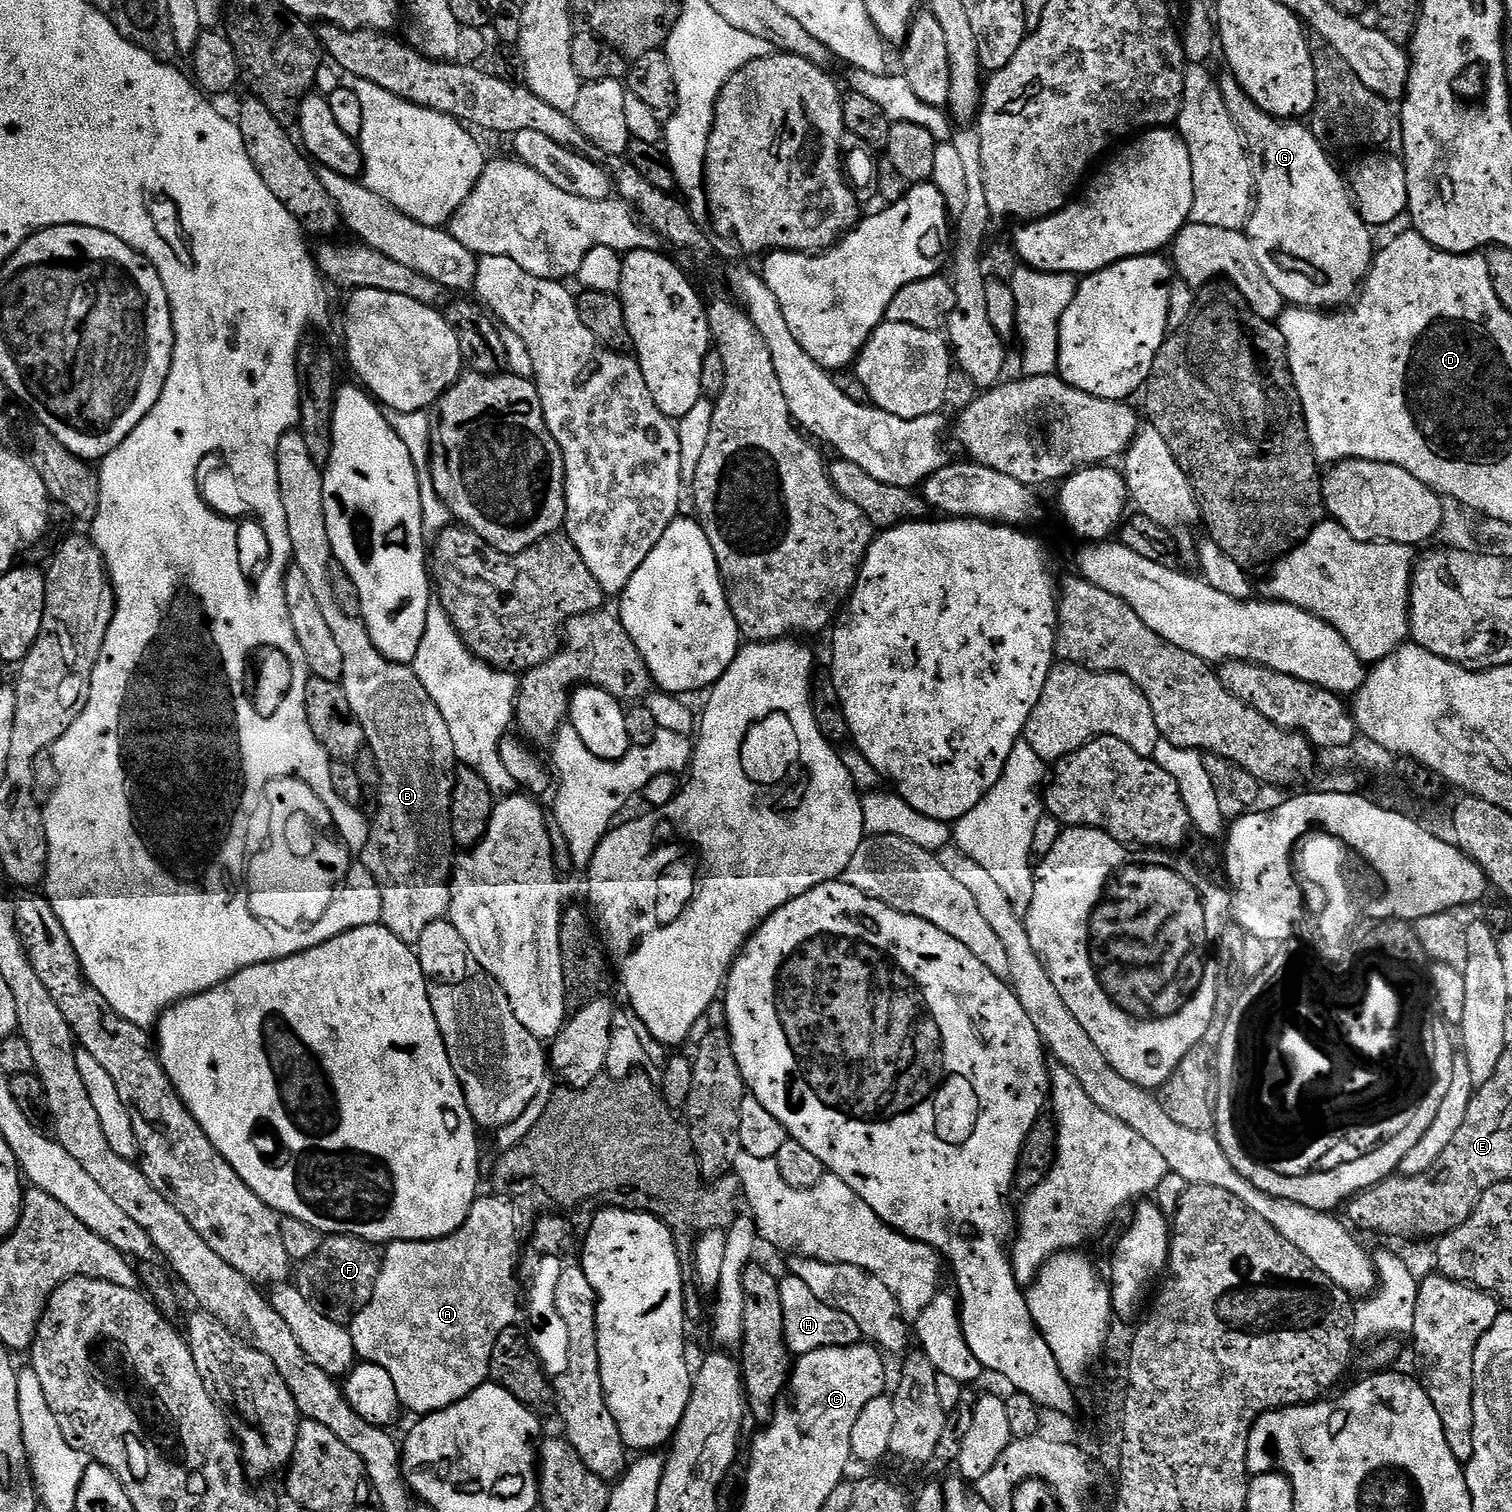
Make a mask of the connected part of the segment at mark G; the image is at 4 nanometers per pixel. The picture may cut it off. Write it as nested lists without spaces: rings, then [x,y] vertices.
[[[1230,74],[1221,75],[1218,83],[1222,102],[1226,102],[1230,118],[1234,118],[1243,132],[1254,165],[1254,203],[1246,235],[1252,243],[1254,258],[1258,258],[1258,266],[1262,266],[1262,274],[1270,278],[1274,290],[1282,294],[1285,302],[1297,308],[1336,310],[1347,305],[1357,295],[1372,266],[1374,247],[1373,229],[1360,217],[1345,177],[1332,165],[1328,157],[1331,155],[1314,138],[1311,127],[1303,128],[1300,125],[1303,123],[1278,120],[1266,114]]]

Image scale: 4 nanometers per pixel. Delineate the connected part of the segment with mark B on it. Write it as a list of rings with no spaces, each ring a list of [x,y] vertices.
[[[299,430],[287,432],[282,438],[282,442],[278,442],[276,461],[278,462],[278,486],[282,494],[282,510],[286,510],[286,526],[290,530],[292,560],[295,567],[301,568],[305,572],[306,579],[310,581],[310,591],[313,592],[315,600],[318,601],[318,606],[322,609],[322,615],[330,626],[330,631],[333,632],[335,640],[338,641],[338,647],[342,649],[342,674],[340,675],[340,680],[344,685],[344,693],[346,694],[346,699],[350,701],[350,710],[354,710],[354,714],[364,731],[364,742],[367,751],[374,754],[374,758],[378,762],[378,770],[380,771],[380,795],[378,803],[374,808],[374,811],[376,811],[376,824],[374,820],[368,834],[368,841],[364,847],[362,866],[374,878],[374,882],[382,894],[382,914],[380,918],[384,927],[389,928],[398,938],[402,938],[402,942],[416,946],[420,943],[422,932],[428,926],[447,917],[450,898],[452,897],[452,869],[454,867],[454,855],[452,856],[452,852],[454,853],[454,841],[452,838],[452,823],[450,822],[450,798],[452,797],[458,771],[454,738],[450,738],[450,726],[446,726],[446,718],[442,718],[442,710],[438,710],[438,706],[434,706],[434,698],[430,698],[430,694],[426,694],[426,686],[422,686],[422,682],[418,682],[416,673],[412,671],[411,667],[407,664],[395,664],[386,659],[374,646],[374,642],[368,633],[368,627],[364,624],[363,619],[350,614],[342,614],[342,606],[338,606],[338,598],[334,598],[334,586],[332,585],[334,557],[332,555],[332,547],[330,546],[330,530],[326,530],[324,474],[321,465],[316,464],[314,458],[310,458],[310,450],[306,446],[306,438]]]

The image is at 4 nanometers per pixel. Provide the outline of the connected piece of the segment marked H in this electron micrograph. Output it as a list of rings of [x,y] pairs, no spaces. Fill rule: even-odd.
[[[791,1274],[785,1277],[780,1280],[784,1341],[793,1357],[799,1358],[823,1348],[845,1348],[851,1344],[861,1343],[858,1325],[854,1323],[854,1318],[850,1318],[850,1314],[842,1314],[842,1310],[834,1310],[834,1306],[818,1302],[818,1297],[806,1287],[806,1282],[802,1282],[802,1278]]]

